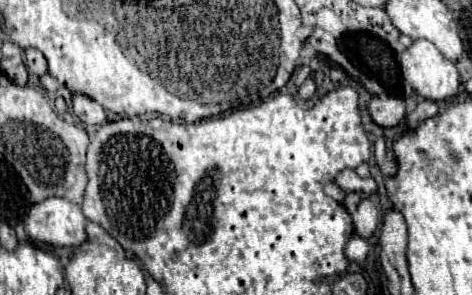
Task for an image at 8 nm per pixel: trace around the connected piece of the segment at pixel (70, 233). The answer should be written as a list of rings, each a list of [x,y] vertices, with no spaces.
[[[49,197],[31,205],[25,233],[31,241],[49,243],[57,247],[77,247],[85,235],[85,215],[81,207],[63,197]]]

